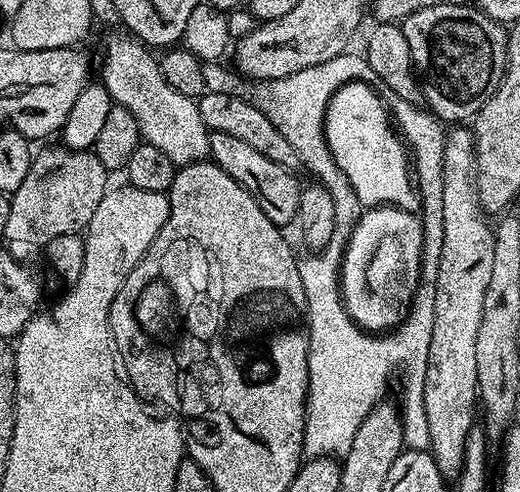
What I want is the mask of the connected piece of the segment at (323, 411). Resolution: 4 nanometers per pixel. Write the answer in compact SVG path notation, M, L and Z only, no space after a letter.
M343 54L328 62L310 66L309 69L255 85L254 103L258 110L270 118L274 126L278 126L280 133L293 144L294 150L298 150L301 165L305 169L308 167L316 175L313 177L324 184L326 190L330 190L330 198L334 198L334 230L330 238L323 248L311 253L313 256L305 260L303 257L299 261L302 290L308 303L308 405L304 408L304 456L308 458L343 458L350 450L350 442L354 442L354 434L358 434L358 426L362 426L366 414L370 414L373 406L385 399L388 379L395 372L404 383L402 415L405 445L412 450L429 447L424 383L428 347L434 330L434 296L413 294L412 307L408 309L404 323L391 334L369 334L349 318L340 294L340 284L332 284L332 276L340 276L344 248L360 219L362 207L354 186L336 165L334 154L328 149L324 116L331 96L342 85L352 81L365 83L390 110L399 135L405 141L412 140L410 156L414 161L424 226L424 254L420 268L428 268L428 280L432 280L432 268L438 268L438 258L442 258L442 150L446 128L427 107L411 104L406 102L406 98L394 94L394 90L390 90L390 86L386 86L386 82L374 74L374 70L370 70L363 55L352 55Z

